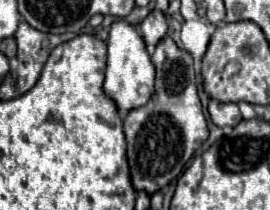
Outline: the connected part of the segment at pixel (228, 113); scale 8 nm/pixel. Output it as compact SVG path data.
M211 100L209 106L207 106L207 112L211 116L211 120L223 128L223 126L235 126L237 122L241 122L241 112L237 108L237 104L233 102L219 102L219 100Z

